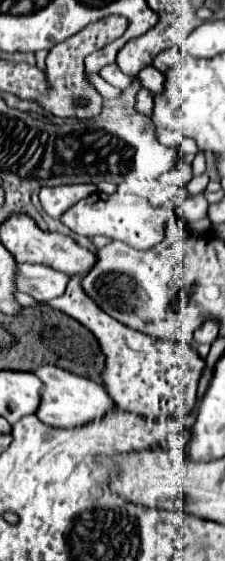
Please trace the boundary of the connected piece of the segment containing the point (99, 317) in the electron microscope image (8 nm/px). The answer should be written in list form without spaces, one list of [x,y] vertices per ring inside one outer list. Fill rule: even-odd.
[[[79,274],[69,280],[67,290],[61,298],[49,300],[49,306],[79,320],[97,336],[101,350],[107,358],[103,382],[109,396],[121,410],[145,416],[149,420],[161,420],[169,416],[173,418],[173,414],[185,416],[195,408],[197,386],[207,366],[205,360],[197,354],[197,350],[177,342],[157,340],[109,318],[105,312],[101,312],[101,308],[97,308],[97,304],[93,304],[93,300],[89,300],[89,296],[85,296]]]

